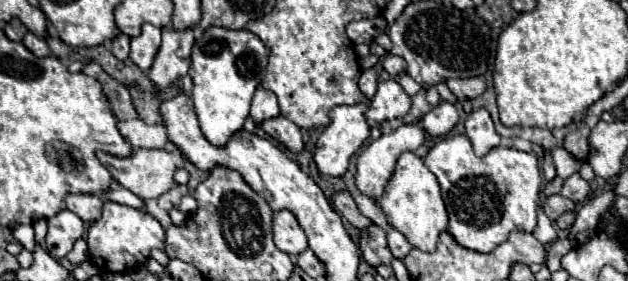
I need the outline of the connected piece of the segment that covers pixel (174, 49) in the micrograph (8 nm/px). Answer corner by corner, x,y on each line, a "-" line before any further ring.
162,28
162,44
154,58
152,68
148,70
150,80
158,88
168,88
174,80
188,74
192,44
194,44
192,28
186,30

